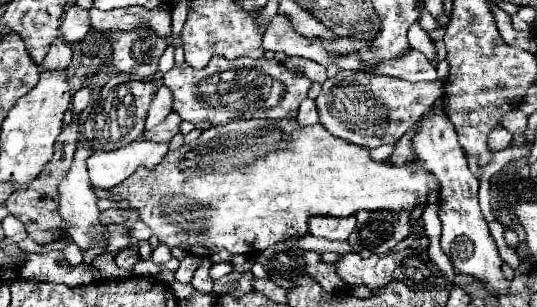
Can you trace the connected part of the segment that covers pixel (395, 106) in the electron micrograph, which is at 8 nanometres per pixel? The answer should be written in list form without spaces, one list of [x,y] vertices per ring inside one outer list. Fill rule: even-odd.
[[[338,71],[338,75],[326,79],[322,83],[322,91],[316,97],[316,107],[320,115],[320,123],[334,135],[348,143],[360,145],[364,149],[374,149],[386,143],[396,143],[416,121],[422,117],[426,109],[434,105],[436,99],[442,97],[442,81],[430,81],[430,83],[406,83],[396,77],[384,77],[384,75],[372,75],[364,71]]]

